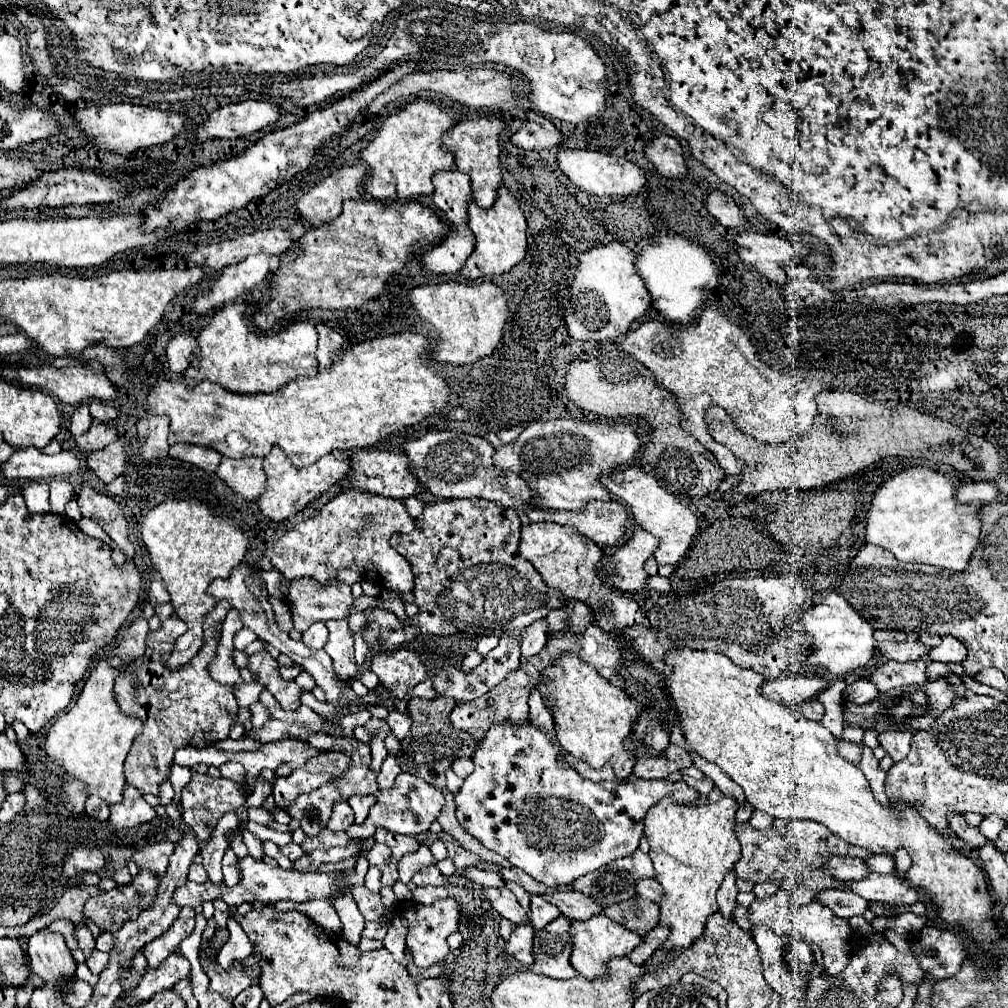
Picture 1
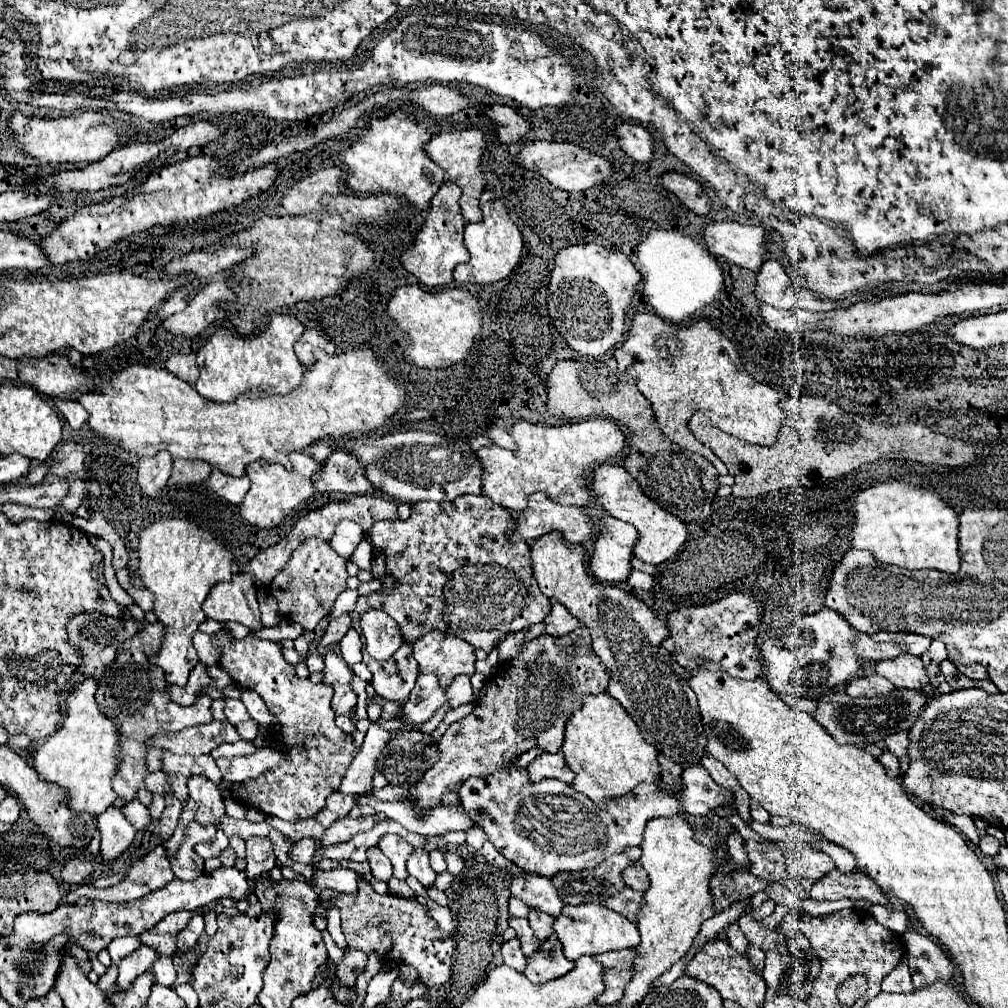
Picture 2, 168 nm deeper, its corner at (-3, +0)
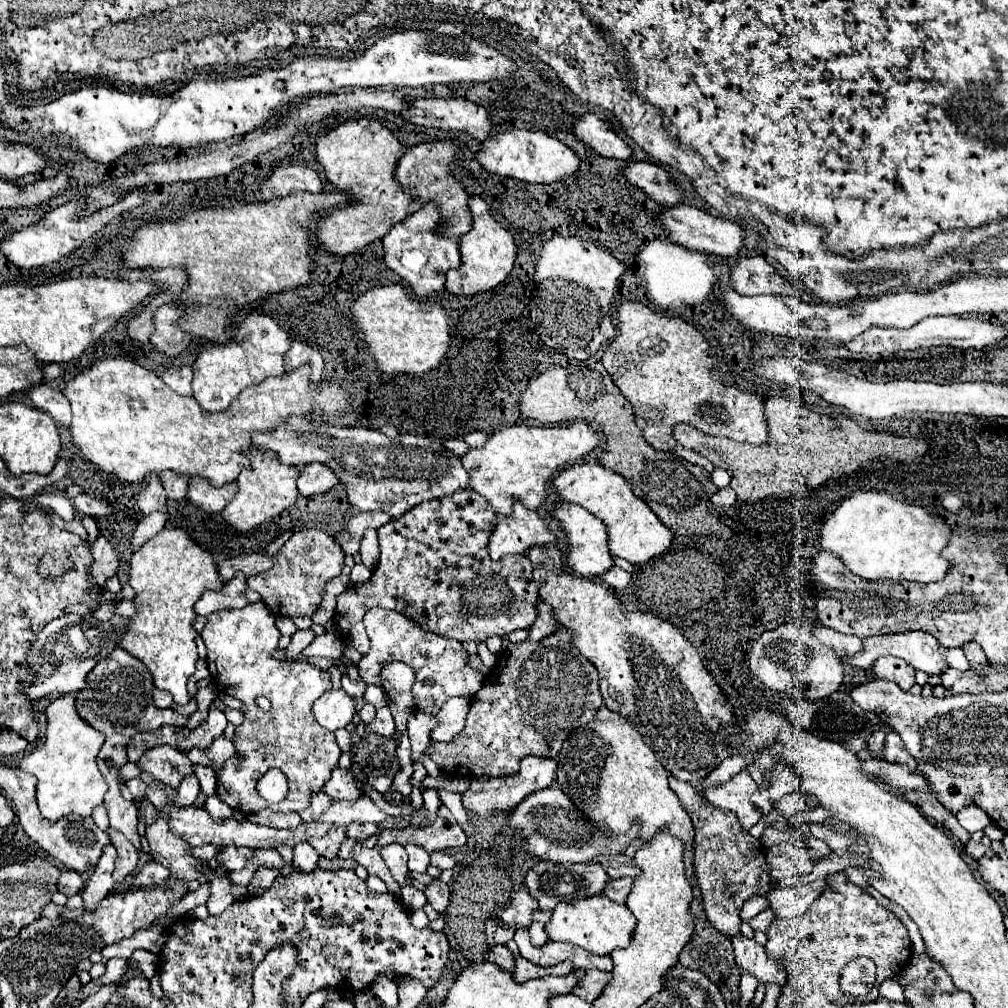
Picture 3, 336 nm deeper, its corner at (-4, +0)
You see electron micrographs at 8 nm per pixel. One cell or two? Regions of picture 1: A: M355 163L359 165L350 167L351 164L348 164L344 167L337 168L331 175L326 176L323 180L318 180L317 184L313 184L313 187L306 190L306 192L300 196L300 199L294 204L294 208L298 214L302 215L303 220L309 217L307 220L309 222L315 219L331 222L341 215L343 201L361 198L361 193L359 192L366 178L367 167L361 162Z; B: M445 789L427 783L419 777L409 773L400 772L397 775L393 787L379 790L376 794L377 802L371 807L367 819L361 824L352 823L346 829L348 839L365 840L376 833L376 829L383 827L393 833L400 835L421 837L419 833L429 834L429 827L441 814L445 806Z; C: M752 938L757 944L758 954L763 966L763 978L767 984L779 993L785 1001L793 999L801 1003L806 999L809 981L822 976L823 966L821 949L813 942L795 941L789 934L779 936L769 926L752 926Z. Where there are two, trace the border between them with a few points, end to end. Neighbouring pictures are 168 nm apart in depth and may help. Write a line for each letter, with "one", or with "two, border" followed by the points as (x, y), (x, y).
A: one
B: one
C: one

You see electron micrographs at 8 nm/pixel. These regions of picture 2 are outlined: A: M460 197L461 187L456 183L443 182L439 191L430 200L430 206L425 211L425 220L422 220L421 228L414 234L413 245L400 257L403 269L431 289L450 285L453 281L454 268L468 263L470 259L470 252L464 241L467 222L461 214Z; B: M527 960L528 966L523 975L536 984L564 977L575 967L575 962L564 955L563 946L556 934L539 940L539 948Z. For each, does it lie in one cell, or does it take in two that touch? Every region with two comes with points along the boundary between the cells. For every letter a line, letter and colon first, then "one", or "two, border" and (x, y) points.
A: one
B: one

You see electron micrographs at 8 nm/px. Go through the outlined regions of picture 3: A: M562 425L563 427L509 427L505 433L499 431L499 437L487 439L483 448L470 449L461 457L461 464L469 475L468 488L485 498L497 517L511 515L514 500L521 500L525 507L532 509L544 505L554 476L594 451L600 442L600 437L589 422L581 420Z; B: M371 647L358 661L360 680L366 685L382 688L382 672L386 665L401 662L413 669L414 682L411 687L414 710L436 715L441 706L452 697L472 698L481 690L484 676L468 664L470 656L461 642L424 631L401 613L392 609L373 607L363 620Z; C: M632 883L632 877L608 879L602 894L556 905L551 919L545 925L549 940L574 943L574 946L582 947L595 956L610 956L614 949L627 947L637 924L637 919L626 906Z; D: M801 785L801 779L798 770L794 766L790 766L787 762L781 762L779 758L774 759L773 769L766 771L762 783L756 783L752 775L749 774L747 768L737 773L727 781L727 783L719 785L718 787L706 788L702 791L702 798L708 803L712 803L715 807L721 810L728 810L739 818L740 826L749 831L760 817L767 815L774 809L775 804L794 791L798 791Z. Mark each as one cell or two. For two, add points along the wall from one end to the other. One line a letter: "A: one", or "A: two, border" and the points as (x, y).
A: one
B: one
C: two, border (602, 894), (616, 902), (625, 904)
D: one

